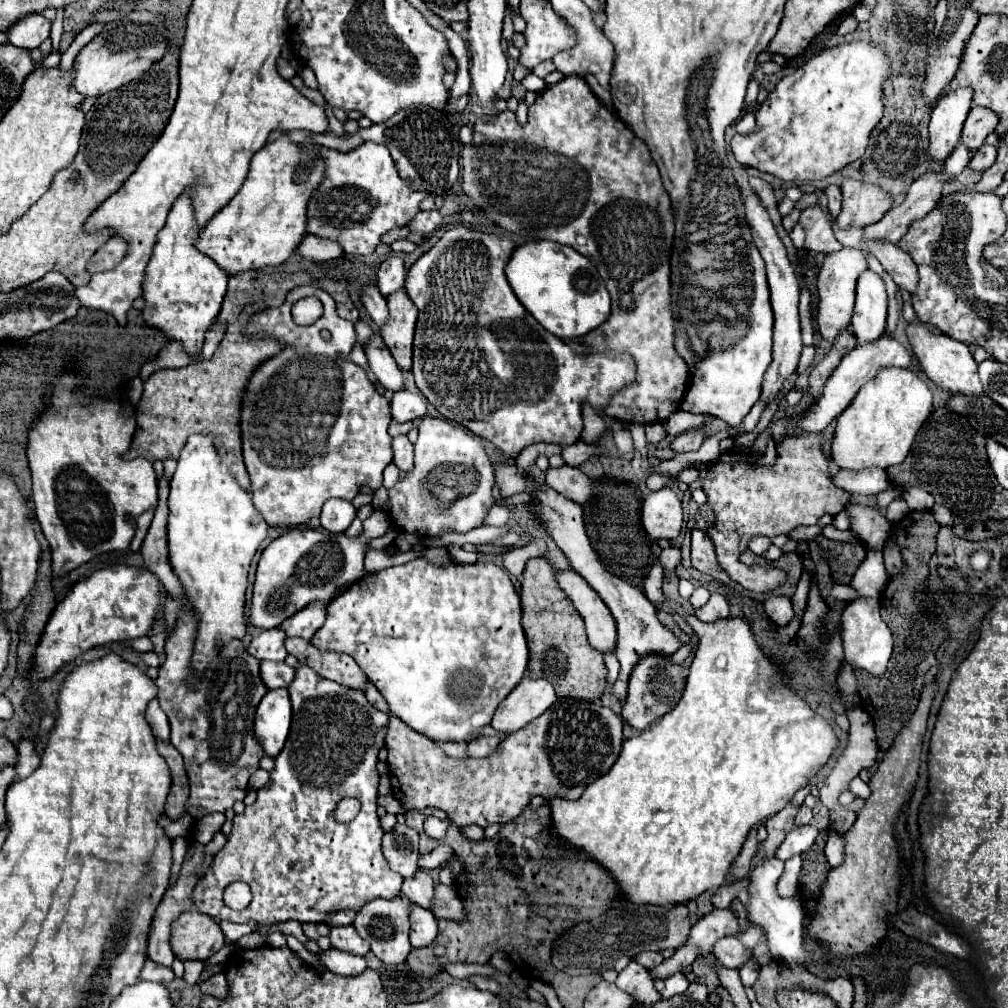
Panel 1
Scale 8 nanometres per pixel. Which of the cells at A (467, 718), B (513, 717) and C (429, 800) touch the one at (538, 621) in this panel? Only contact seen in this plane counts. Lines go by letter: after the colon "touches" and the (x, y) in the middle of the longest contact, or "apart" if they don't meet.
A: touches (523, 630)
B: touches (547, 681)
C: touches (579, 698)

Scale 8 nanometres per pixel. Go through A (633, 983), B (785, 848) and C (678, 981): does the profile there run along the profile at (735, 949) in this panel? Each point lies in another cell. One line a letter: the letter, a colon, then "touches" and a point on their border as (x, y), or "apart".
A: apart
B: apart
C: apart

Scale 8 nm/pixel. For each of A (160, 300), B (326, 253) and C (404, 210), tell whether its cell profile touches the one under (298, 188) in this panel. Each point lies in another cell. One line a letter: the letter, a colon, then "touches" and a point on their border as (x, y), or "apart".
A: touches (208, 255)
B: touches (301, 242)
C: touches (315, 190)

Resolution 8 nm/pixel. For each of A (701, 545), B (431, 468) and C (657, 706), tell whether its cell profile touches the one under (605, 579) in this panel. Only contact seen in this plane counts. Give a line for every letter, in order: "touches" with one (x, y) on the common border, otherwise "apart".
A: apart
B: touches (494, 474)
C: touches (635, 665)

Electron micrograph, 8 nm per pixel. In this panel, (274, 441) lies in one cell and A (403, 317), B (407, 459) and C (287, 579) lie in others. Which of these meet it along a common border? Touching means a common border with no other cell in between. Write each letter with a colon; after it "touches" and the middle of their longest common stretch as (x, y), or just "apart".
A: apart
B: touches (391, 448)
C: touches (294, 528)

